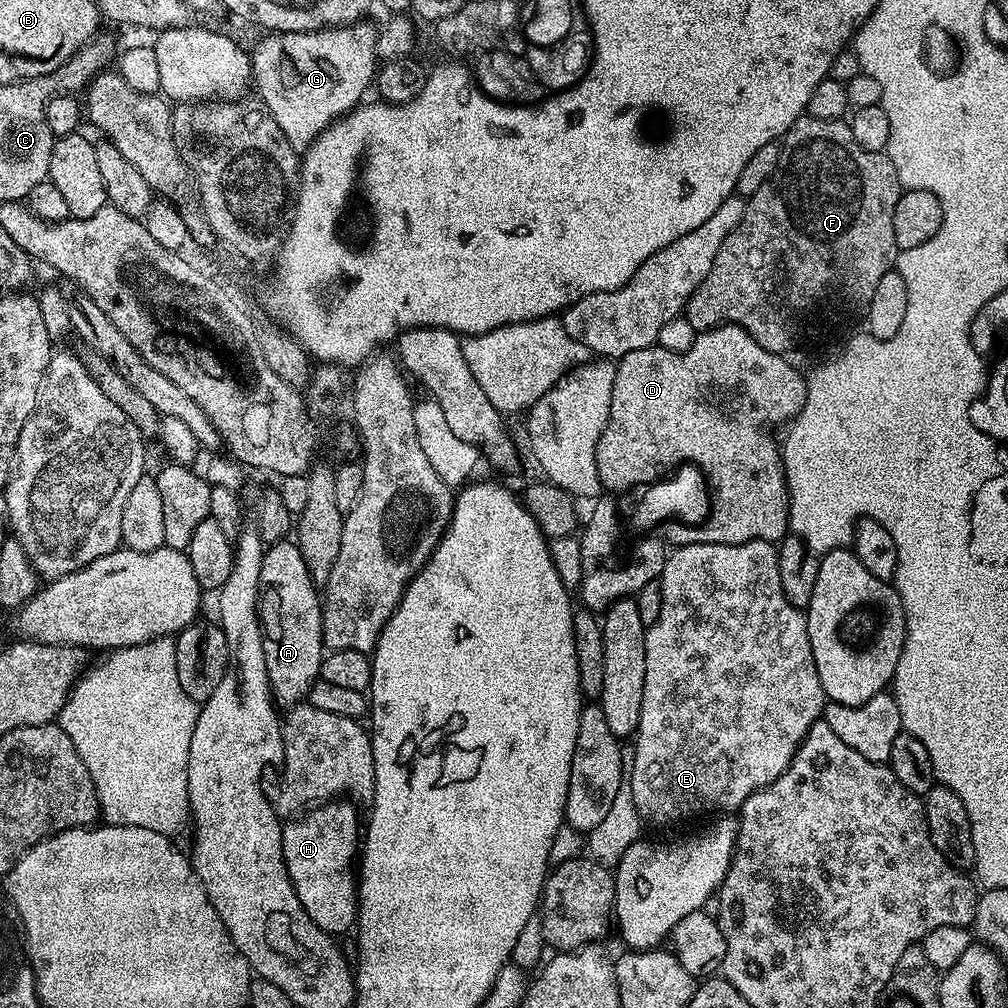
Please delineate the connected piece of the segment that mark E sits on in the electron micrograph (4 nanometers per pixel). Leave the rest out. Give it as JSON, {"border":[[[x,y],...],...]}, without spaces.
{"border":[[[751,540],[745,544],[681,544],[669,555],[659,582],[662,586],[662,614],[658,614],[658,622],[647,625],[644,633],[646,686],[642,686],[642,714],[634,733],[636,753],[630,774],[634,806],[641,821],[648,823],[649,820],[652,824],[676,824],[679,820],[696,820],[699,816],[739,813],[750,794],[761,792],[788,769],[810,726],[821,719],[826,697],[822,682],[818,682],[818,670],[810,650],[808,617],[789,602],[786,594],[782,594],[782,580],[778,578],[778,548],[766,540]]]}

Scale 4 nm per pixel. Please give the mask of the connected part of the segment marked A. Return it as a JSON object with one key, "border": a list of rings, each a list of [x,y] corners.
{"border":[[[291,539],[267,545],[262,558],[262,578],[260,579],[260,626],[264,629],[264,653],[268,671],[270,695],[277,705],[291,706],[299,704],[308,695],[320,674],[326,649],[324,646],[324,614],[322,596],[318,585],[312,580],[312,572],[302,558],[300,547]]]}

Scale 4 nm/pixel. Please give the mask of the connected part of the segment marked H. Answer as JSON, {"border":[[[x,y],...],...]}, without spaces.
{"border":[[[333,798],[307,809],[299,818],[289,819],[282,827],[282,858],[286,862],[286,870],[288,871],[290,882],[294,886],[294,894],[298,894],[298,902],[302,902],[302,910],[306,910],[306,914],[310,914],[310,922],[314,922],[314,926],[318,926],[322,931],[329,934],[337,934],[336,932],[351,933],[356,922],[358,911],[358,876],[354,871],[354,861],[357,859],[358,849],[362,844],[362,816],[356,813],[355,807],[357,808],[357,805],[351,799]]]}

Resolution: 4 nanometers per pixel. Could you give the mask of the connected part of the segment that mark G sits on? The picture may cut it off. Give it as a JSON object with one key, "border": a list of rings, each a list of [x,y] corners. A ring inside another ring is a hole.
{"border":[[[357,22],[342,28],[320,28],[317,32],[273,32],[265,35],[266,38],[257,44],[256,49],[251,49],[252,80],[254,88],[260,91],[258,99],[274,118],[274,122],[278,122],[278,130],[282,130],[292,148],[307,150],[328,129],[329,124],[357,107],[365,99],[364,91],[373,87],[378,69],[378,28],[368,23]]]}

